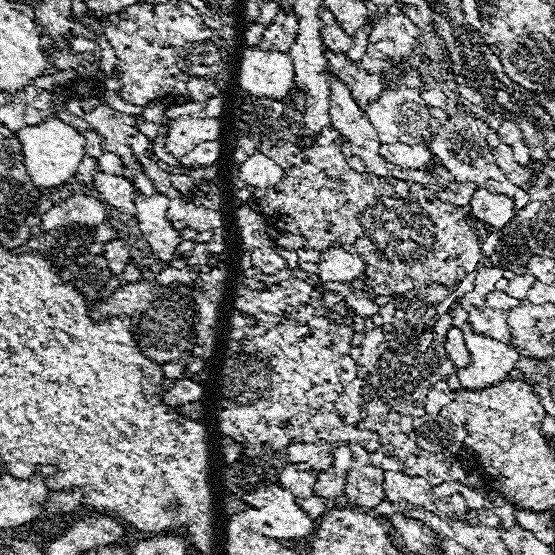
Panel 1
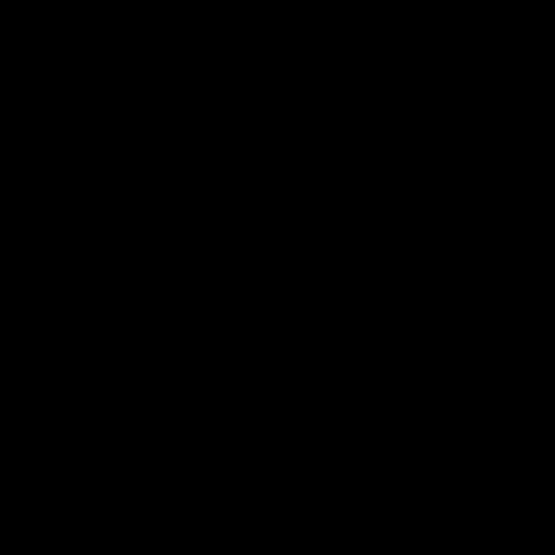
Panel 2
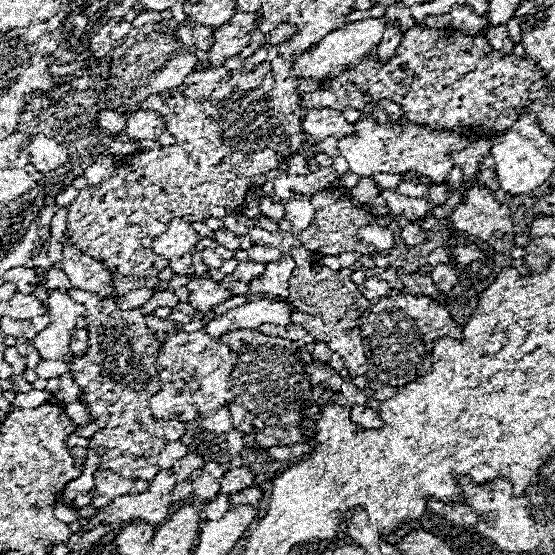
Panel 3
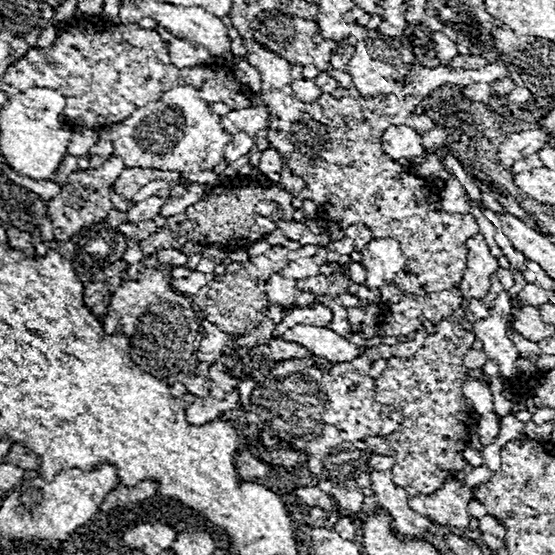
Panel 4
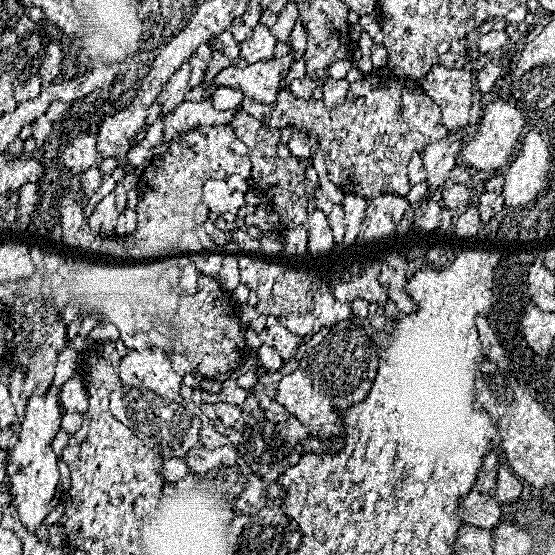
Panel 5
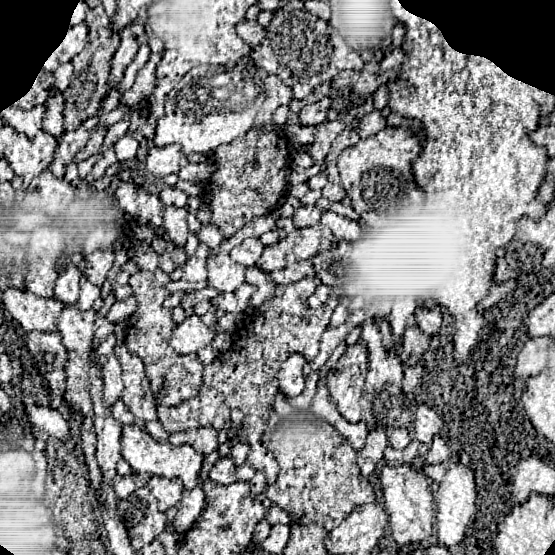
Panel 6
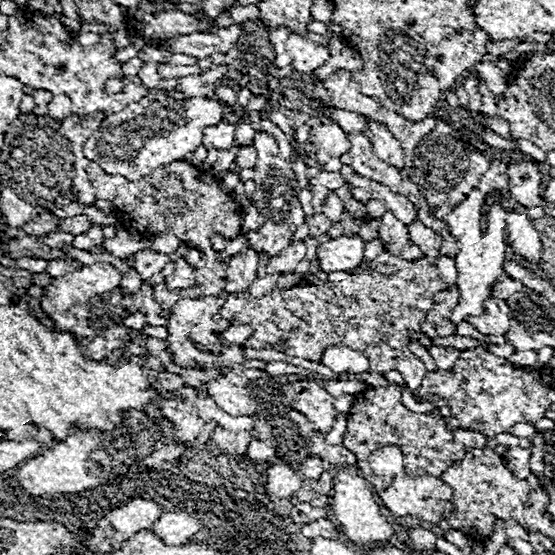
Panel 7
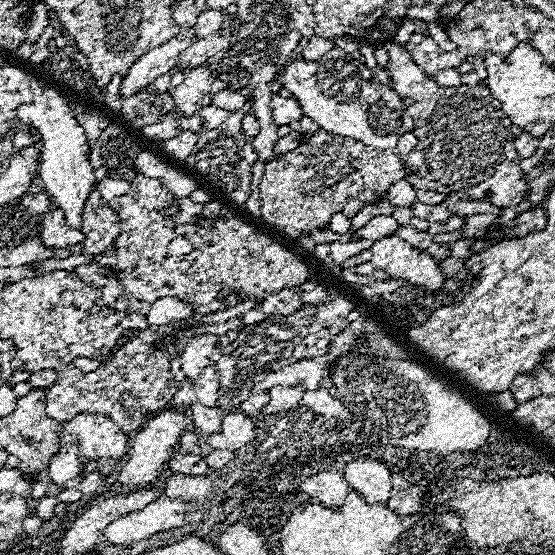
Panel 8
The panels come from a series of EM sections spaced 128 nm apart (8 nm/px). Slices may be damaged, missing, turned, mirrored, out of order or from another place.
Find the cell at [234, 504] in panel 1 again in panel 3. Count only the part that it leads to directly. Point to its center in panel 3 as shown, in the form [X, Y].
[250, 496]

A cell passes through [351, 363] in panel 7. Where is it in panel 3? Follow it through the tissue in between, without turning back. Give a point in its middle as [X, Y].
[250, 315]

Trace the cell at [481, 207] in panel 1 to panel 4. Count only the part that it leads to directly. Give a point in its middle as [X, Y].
[546, 187]

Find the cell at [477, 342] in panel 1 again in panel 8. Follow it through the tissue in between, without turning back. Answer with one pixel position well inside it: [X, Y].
[68, 179]

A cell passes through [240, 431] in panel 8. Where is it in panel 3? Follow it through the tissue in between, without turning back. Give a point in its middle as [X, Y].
[234, 479]

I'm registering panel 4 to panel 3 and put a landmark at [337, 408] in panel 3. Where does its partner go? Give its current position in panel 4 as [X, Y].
[220, 430]

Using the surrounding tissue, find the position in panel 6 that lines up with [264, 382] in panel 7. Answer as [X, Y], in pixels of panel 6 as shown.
[353, 341]

